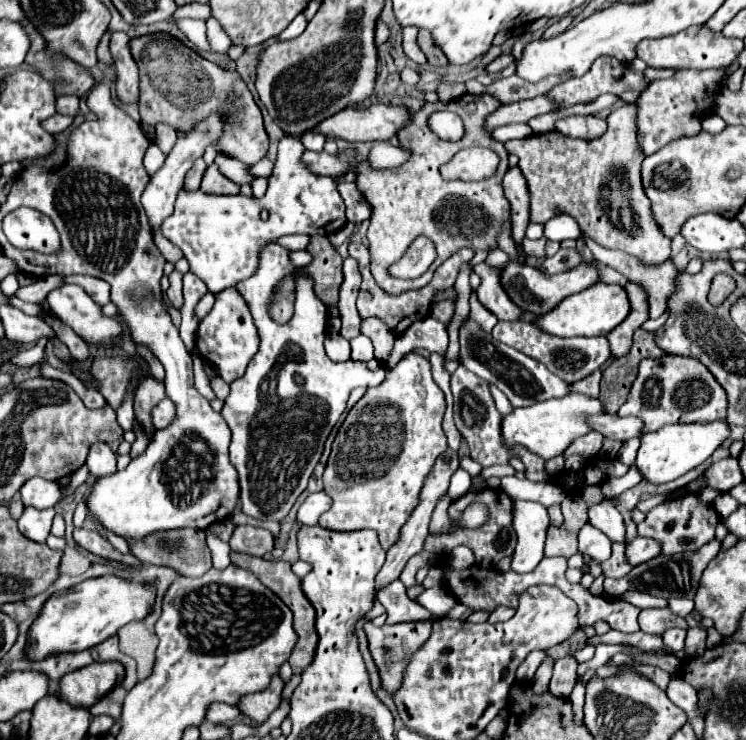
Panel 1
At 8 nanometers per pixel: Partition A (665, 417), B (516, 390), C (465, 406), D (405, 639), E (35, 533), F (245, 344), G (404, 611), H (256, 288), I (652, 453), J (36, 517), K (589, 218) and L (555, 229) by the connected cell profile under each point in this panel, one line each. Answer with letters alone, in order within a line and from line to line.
A
B
C
D
E J
F
G
H
I
K
L

